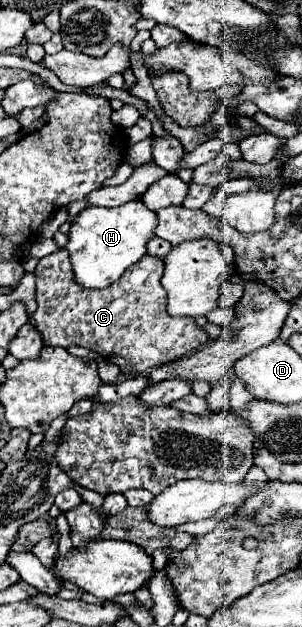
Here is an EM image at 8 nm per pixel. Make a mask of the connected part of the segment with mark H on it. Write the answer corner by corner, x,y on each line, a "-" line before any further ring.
140,200
126,202
118,208
84,208
68,230
66,250
74,272
72,280
88,290
108,288
124,274
126,268
130,268
142,258
142,254
146,254
146,240
154,236
154,226
156,214
146,210

